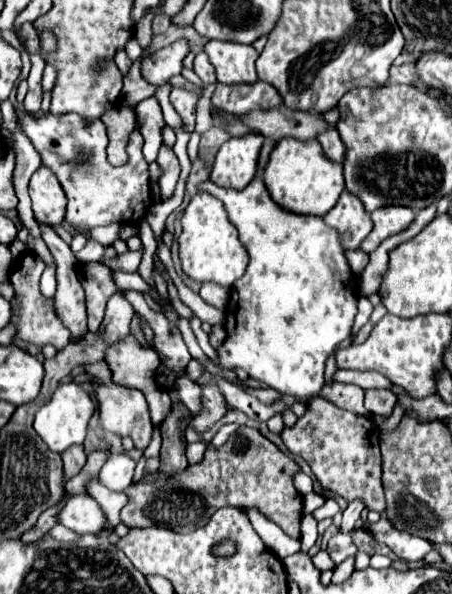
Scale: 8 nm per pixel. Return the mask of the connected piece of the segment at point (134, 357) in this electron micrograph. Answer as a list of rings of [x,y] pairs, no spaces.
[[[129,335],[127,339],[123,339],[123,341],[119,341],[117,345],[113,345],[113,347],[107,351],[105,359],[107,359],[107,363],[109,363],[109,369],[111,369],[111,373],[113,373],[113,381],[115,381],[115,383],[119,383],[119,385],[123,385],[123,387],[135,387],[135,389],[139,389],[139,391],[145,393],[147,403],[149,403],[149,409],[151,409],[151,421],[153,421],[155,425],[159,425],[159,423],[163,421],[163,417],[169,413],[169,409],[171,409],[171,399],[169,399],[167,389],[159,387],[157,381],[155,381],[155,371],[157,371],[157,367],[159,367],[159,363],[161,363],[161,361],[159,361],[159,355],[155,355],[153,349],[149,349],[149,347],[141,347],[141,345],[135,341],[135,337]]]

